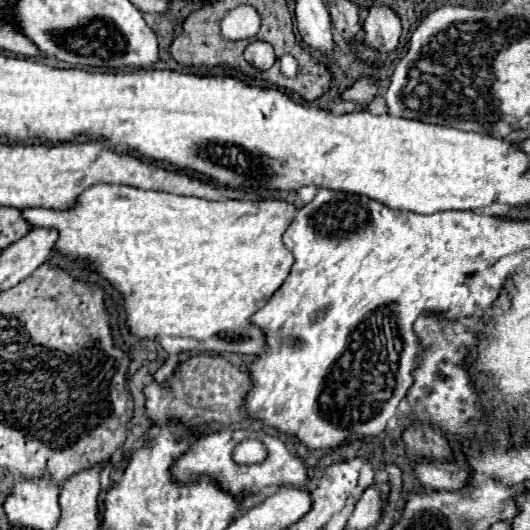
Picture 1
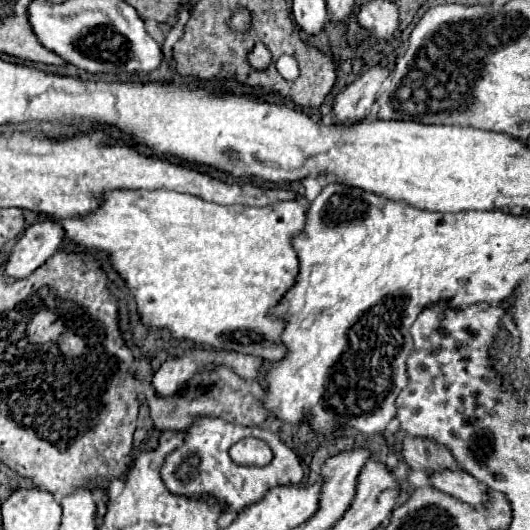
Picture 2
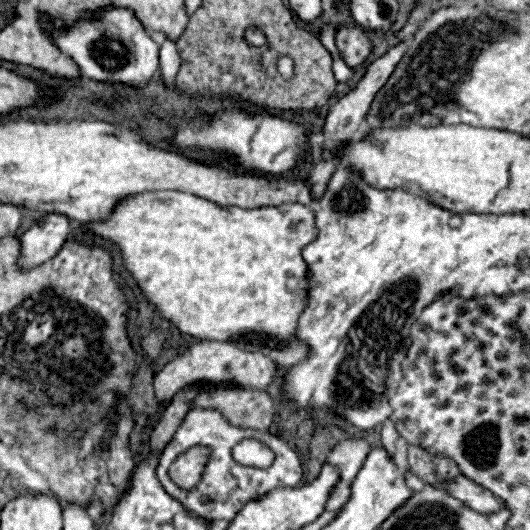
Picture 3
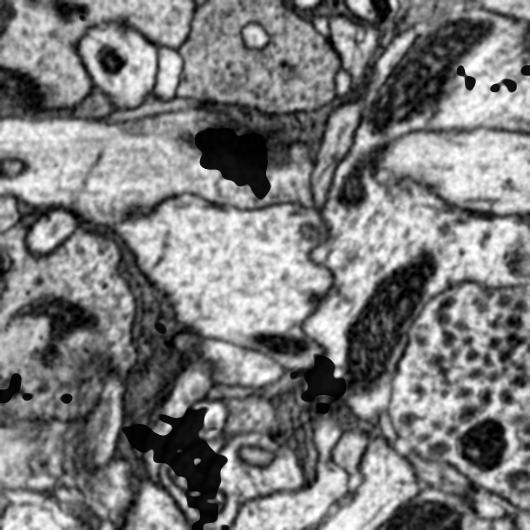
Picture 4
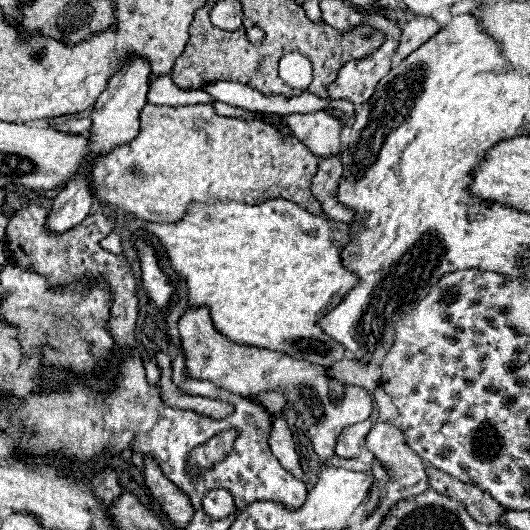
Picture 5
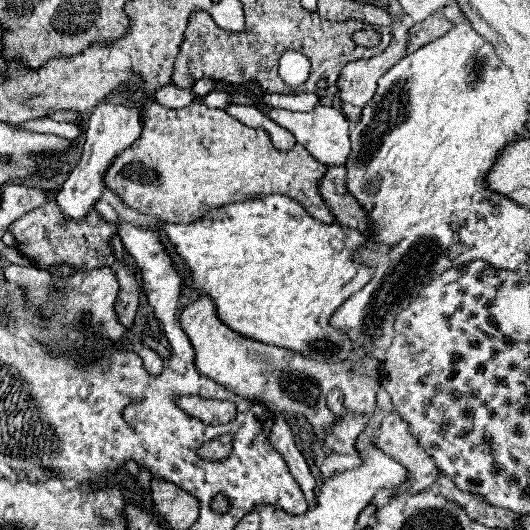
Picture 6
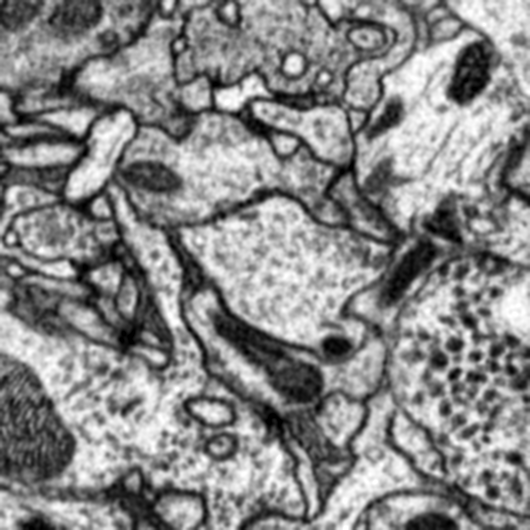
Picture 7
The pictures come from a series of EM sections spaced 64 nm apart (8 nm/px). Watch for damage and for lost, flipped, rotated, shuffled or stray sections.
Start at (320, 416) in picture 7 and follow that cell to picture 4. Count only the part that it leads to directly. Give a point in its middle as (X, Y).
(349, 454)

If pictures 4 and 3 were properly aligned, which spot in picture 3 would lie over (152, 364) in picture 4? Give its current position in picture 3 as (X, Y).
(152, 364)

